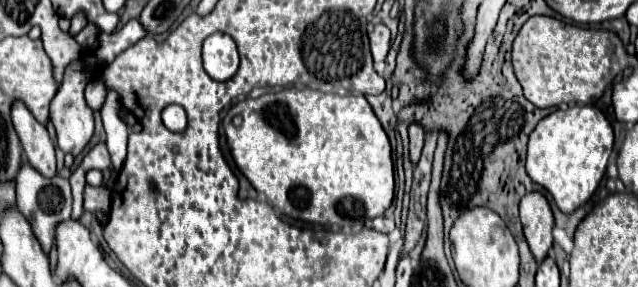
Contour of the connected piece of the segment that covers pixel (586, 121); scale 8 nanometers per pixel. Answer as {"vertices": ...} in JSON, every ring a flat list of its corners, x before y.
{"vertices":[[573,105,547,115,529,137,527,173,545,187,563,213,573,213,599,187,609,155,613,151,613,127,601,109,593,105]]}

